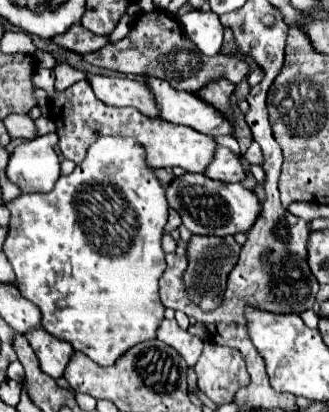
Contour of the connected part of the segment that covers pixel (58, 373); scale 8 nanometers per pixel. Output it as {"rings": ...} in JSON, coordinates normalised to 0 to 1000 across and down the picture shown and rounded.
{"rings":[[[119,796],[119,806],[88,806],[82,825],[119,869],[125,898],[167,922],[185,917],[222,864],[222,845],[210,845],[210,835],[191,825],[149,816],[149,806],[131,796]]]}

